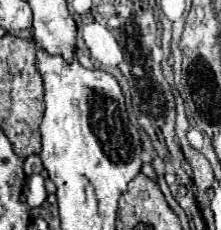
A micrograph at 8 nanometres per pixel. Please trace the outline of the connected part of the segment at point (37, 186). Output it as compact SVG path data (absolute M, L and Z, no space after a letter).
M40 174L28 176L24 182L24 196L30 208L40 208L42 202L46 200L46 190L44 190L44 178Z

